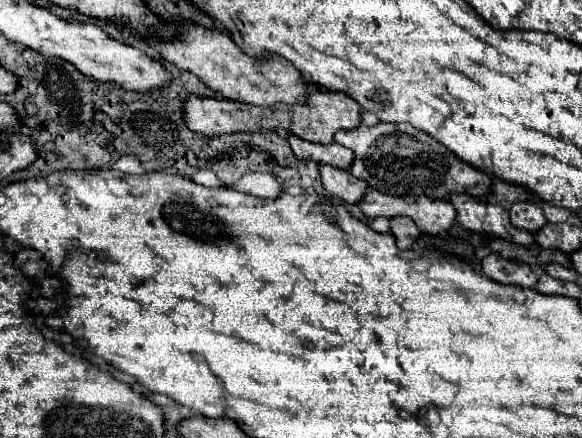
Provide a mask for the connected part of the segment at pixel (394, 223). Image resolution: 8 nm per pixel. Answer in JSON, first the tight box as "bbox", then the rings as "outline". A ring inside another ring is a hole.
{"bbox":[390,216,420,250],"outline":[[[406,216],[392,218],[390,230],[396,236],[396,244],[398,244],[400,250],[408,250],[420,236],[420,230],[416,228],[416,224],[412,224],[412,220],[408,220]]]}

